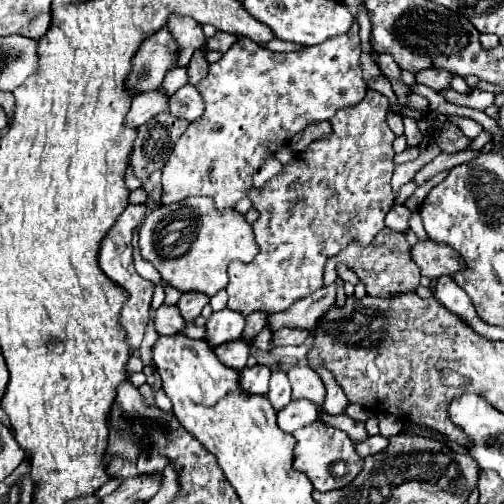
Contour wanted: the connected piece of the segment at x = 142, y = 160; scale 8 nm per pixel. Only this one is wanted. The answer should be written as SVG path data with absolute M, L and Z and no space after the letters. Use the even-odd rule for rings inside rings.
M162 112L138 128L130 166L142 182L146 182L154 170L162 170L166 156L170 156L170 148L174 148L174 142L186 128L188 122L170 116L170 112Z

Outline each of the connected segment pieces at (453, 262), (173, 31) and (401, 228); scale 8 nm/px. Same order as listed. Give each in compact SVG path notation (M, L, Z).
M432 238L418 240L410 248L410 254L412 254L412 260L418 264L418 268L422 270L422 276L430 280L440 278L440 276L450 276L452 272L466 268L458 252L454 252L454 248L442 242L436 242Z
M172 14L168 18L166 28L168 28L170 36L176 40L176 46L178 46L178 50L176 50L176 66L178 68L186 68L190 58L192 58L192 54L204 42L202 26L194 18Z
M394 204L390 208L390 212L386 214L386 226L390 230L396 230L396 232L406 232L408 230L408 220L412 216L412 210L402 206L402 204Z

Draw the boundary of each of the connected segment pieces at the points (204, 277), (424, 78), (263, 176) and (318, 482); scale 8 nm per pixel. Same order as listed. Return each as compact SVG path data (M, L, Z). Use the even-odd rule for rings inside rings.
M186 198L178 204L158 206L150 212L140 226L140 256L160 272L162 280L174 286L180 292L202 292L206 296L214 296L218 290L228 286L228 264L232 260L250 262L258 254L258 246L254 240L252 226L244 220L242 214L230 210L216 210L214 200L202 198Z
M428 68L426 72L418 72L416 74L416 82L418 84L426 84L426 86L434 88L436 92L442 92L442 90L450 88L450 80L452 80L452 74L450 72L442 72L438 68Z
M270 158L270 160L264 162L264 166L254 174L254 186L260 186L262 182L270 180L270 176L280 174L280 170L283 170L283 165L280 164L276 158Z
M320 420L294 432L294 438L296 438L294 468L304 472L310 478L310 482L314 484L314 488L320 492L346 488L364 468L364 458L360 458L356 454L354 442L342 430L330 428L330 426L322 424Z

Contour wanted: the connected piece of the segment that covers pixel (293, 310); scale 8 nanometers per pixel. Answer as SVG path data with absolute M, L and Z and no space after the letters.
M336 284L324 286L318 292L312 292L300 300L296 300L286 312L278 312L278 316L270 316L268 324L272 326L272 332L276 328L310 328L314 330L318 322L324 318L324 314L334 306L336 302Z

